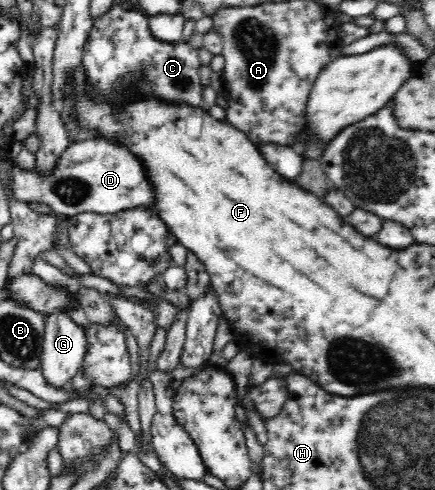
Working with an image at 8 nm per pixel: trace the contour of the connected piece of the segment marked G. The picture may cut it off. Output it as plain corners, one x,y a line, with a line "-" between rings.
56,313
53,316
46,317
40,367
43,377
46,378
49,385
60,388
63,384
72,380
77,374
78,368
83,366
88,347
89,340
84,325
77,324
64,313

